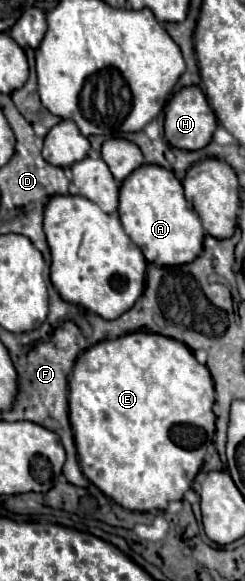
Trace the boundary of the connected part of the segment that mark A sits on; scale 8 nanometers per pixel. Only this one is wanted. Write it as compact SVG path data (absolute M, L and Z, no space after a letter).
M157 164L139 166L135 172L131 172L131 176L127 176L127 180L123 180L121 190L119 190L119 218L121 218L121 224L123 224L125 232L129 234L129 238L143 252L145 260L153 262L157 266L189 264L199 256L199 252L203 248L203 236L205 236L203 226L201 226L193 206L189 206L189 202L185 200L181 182L175 178L173 172L165 170L163 166L157 166Z

